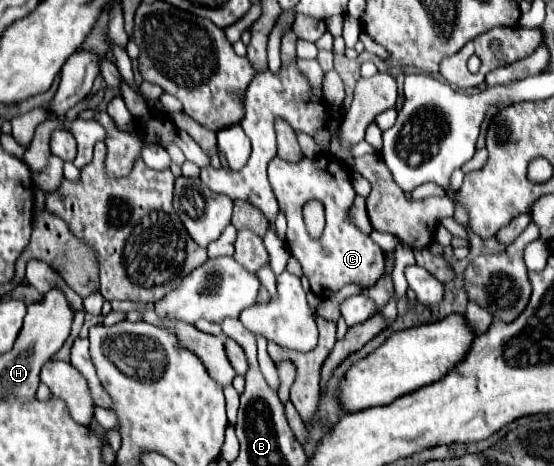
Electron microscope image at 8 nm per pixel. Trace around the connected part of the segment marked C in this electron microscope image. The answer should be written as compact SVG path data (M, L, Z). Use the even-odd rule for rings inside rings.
M273 158L269 162L269 182L273 194L279 202L279 210L287 218L287 246L291 254L301 262L303 274L311 282L311 290L321 300L327 300L331 294L339 292L345 284L357 282L365 288L373 286L383 274L383 250L373 244L373 240L361 234L349 220L347 208L355 198L355 190L351 186L349 170L335 158L309 160L301 158L299 162L287 162L283 158ZM307 200L319 200L325 208L325 230L321 238L313 240L303 224L301 208Z

